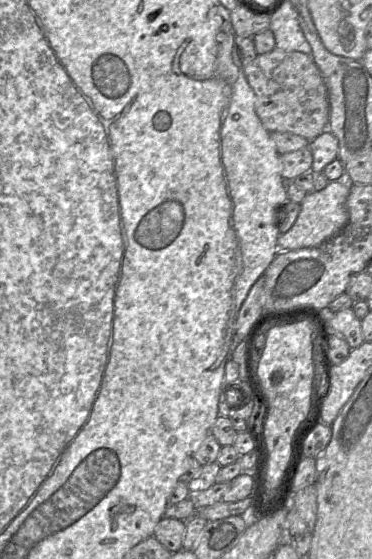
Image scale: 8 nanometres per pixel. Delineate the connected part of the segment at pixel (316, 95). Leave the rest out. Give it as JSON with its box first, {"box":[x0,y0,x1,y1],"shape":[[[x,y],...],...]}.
{"box":[244,48,328,143],"shape":[[[278,48],[256,58],[244,67],[247,82],[256,95],[255,110],[268,132],[290,132],[306,138],[309,143],[328,128],[328,90],[323,76],[311,55],[302,52],[285,52]]]}

